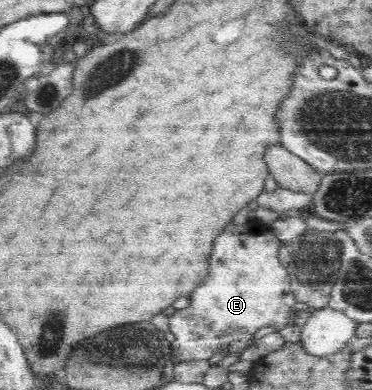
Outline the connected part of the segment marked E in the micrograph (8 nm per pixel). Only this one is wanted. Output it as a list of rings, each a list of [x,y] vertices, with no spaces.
[[[251,219],[243,225],[235,225],[233,231],[225,231],[219,235],[219,241],[213,245],[213,265],[211,275],[207,275],[187,299],[187,304],[180,311],[168,317],[170,331],[176,340],[169,344],[169,350],[173,357],[173,363],[183,361],[201,361],[213,357],[222,348],[232,341],[246,341],[253,339],[255,332],[261,327],[274,327],[283,329],[292,323],[295,310],[300,307],[292,293],[290,275],[288,270],[279,262],[279,249],[282,242],[275,237],[272,227],[261,223],[258,219]]]

